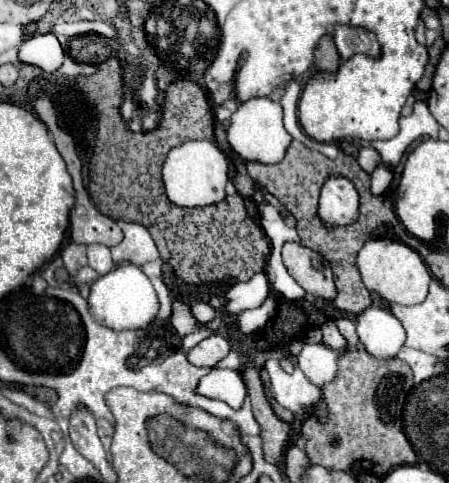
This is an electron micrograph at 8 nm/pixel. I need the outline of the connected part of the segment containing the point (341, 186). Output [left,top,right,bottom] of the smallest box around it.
[318,177,358,227]

